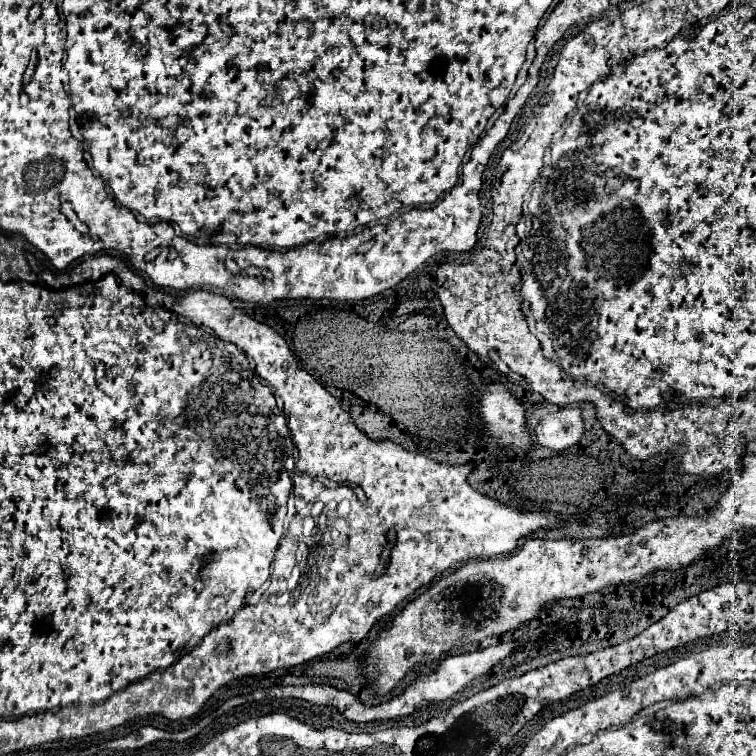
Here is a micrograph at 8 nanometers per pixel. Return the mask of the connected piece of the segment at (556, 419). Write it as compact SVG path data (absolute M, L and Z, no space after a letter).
M562 408L554 414L544 416L536 430L536 440L540 446L546 446L550 450L566 450L584 434L584 420L580 408Z

